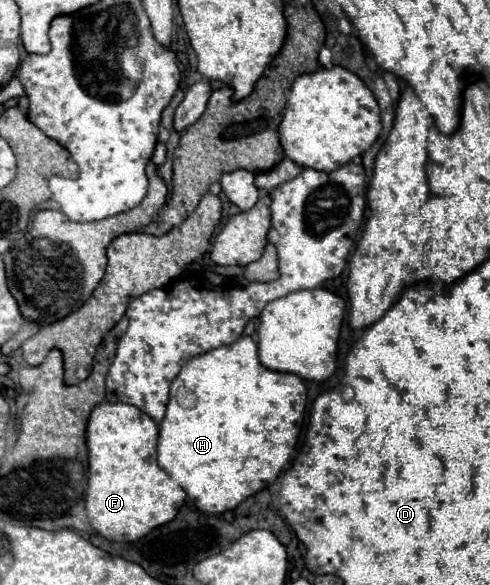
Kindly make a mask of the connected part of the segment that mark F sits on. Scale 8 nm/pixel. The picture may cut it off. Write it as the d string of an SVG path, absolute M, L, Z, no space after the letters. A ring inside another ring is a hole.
M104 401L92 409L86 423L86 447L90 461L86 511L90 517L90 525L102 537L112 541L136 541L158 525L172 521L178 513L178 507L185 504L186 493L156 463L156 443L158 443L158 425L134 405Z

